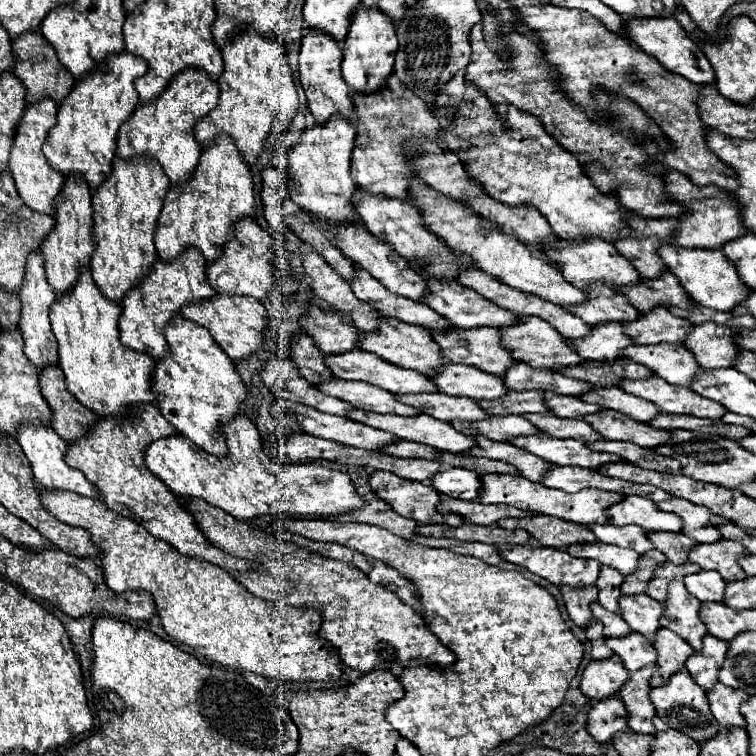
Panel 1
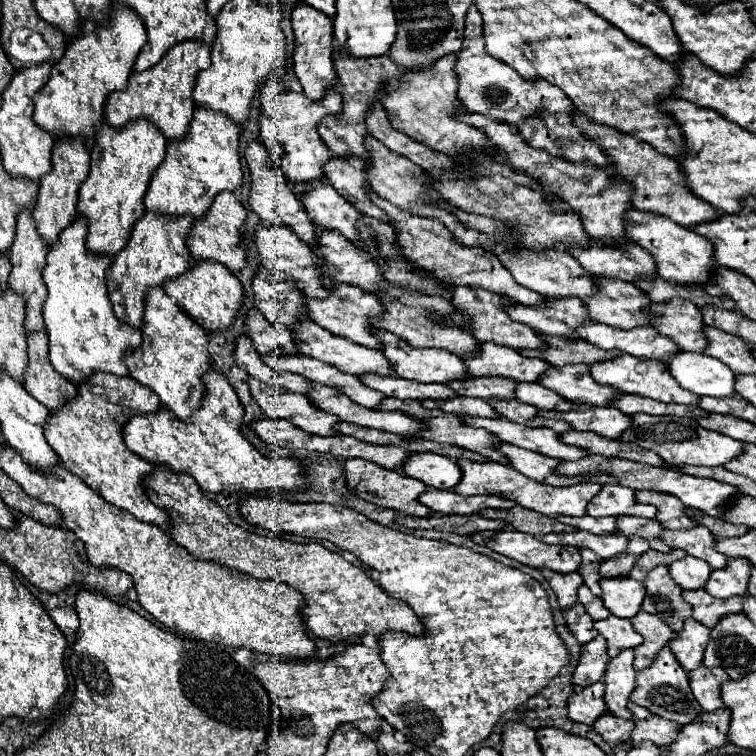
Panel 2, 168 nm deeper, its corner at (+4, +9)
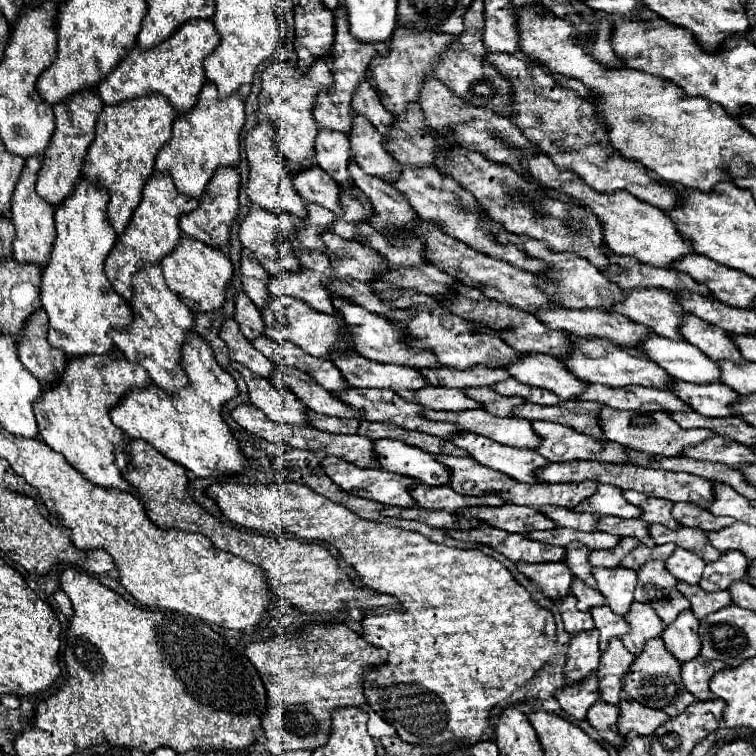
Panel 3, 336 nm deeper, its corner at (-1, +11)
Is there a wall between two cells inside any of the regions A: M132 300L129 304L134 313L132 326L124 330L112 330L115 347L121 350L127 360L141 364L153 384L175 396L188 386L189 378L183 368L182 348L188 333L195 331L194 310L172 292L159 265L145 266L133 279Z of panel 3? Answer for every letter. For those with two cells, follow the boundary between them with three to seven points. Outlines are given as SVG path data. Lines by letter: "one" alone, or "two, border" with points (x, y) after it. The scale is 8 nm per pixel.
A: one

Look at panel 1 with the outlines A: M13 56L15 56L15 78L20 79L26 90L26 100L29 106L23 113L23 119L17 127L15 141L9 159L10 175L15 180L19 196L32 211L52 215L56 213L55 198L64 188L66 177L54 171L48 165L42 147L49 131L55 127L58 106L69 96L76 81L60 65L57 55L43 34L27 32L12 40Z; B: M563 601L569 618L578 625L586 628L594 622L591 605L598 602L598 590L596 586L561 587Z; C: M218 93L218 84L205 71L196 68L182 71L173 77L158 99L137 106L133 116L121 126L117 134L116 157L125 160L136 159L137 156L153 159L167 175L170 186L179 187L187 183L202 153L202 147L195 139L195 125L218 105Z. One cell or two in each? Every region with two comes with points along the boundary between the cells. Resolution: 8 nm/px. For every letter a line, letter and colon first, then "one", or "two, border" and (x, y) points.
A: two, border (29, 105), (48, 97), (58, 105)
B: one
C: one

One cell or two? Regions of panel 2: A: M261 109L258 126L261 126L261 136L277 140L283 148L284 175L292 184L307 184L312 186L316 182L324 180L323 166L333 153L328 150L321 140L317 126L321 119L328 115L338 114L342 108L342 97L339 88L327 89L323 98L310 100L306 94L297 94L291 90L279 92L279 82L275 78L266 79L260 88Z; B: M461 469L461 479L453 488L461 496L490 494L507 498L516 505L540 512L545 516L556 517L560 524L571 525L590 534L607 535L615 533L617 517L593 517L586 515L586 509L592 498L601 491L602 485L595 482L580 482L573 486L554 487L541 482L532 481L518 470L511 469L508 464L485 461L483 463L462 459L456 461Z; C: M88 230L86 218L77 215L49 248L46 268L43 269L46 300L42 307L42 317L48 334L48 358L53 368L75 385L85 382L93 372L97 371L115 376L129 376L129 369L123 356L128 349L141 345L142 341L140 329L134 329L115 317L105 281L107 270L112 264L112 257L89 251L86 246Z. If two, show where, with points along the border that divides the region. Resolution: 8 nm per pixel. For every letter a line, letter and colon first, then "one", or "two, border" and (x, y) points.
A: one
B: two, border (585, 515), (575, 516), (560, 513), (555, 516)
C: one

